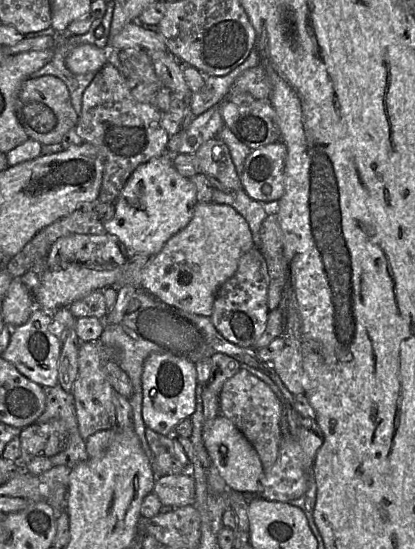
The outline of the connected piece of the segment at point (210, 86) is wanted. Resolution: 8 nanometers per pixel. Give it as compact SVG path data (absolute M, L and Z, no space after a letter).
M255 46L246 60L224 76L205 76L204 86L191 95L190 112L194 117L198 117L216 103L224 100L235 80L244 71L258 66L260 57Z

